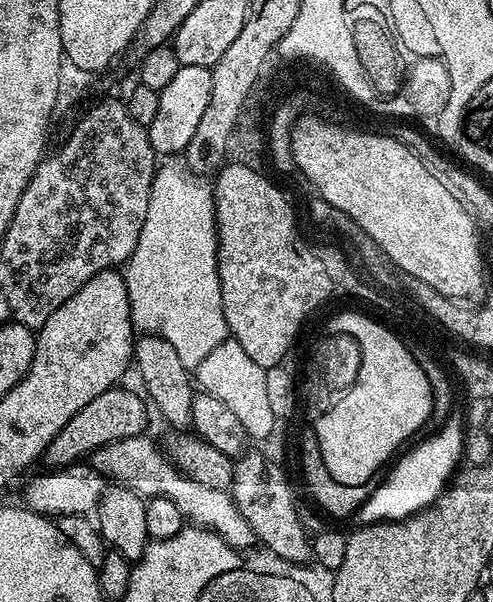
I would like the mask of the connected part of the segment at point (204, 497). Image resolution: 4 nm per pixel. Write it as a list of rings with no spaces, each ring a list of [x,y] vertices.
[[[144,434],[130,436],[126,440],[114,440],[114,444],[99,446],[87,455],[86,462],[105,479],[124,487],[125,490],[134,491],[145,500],[156,497],[169,498],[193,527],[212,530],[239,552],[246,551],[247,546],[257,545],[250,524],[246,524],[242,512],[238,512],[228,490],[206,488],[206,484],[198,484],[198,480],[190,480],[172,463],[167,453],[161,447],[159,450]]]

